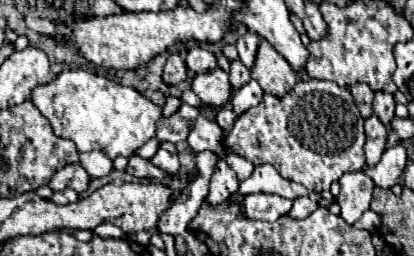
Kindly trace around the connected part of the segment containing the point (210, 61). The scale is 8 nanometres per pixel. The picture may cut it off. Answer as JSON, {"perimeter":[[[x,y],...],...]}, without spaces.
{"perimeter":[[[192,48],[186,56],[186,66],[192,70],[192,72],[210,72],[214,70],[218,64],[216,64],[216,58],[212,52],[204,50],[204,48]]]}

